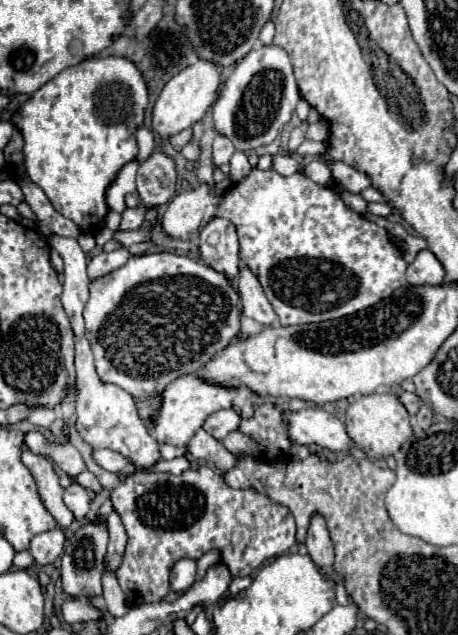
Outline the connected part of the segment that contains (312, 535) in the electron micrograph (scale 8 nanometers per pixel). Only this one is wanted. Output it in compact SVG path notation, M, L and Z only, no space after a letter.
M319 513L311 515L311 523L307 529L307 539L305 545L309 549L311 559L323 569L323 573L333 575L333 543L329 539L327 523Z

